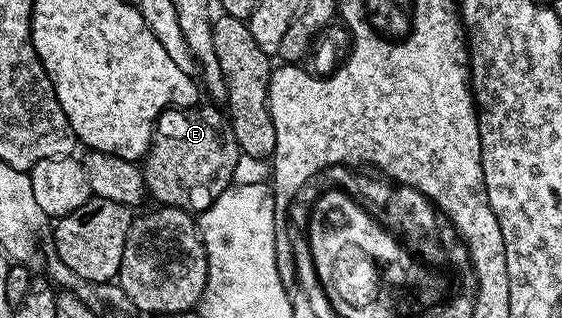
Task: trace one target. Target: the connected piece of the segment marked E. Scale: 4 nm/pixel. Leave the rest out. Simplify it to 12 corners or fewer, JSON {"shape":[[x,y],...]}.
{"shape":[[222,108],[164,109],[141,162],[150,200],[198,215],[240,156]]}

